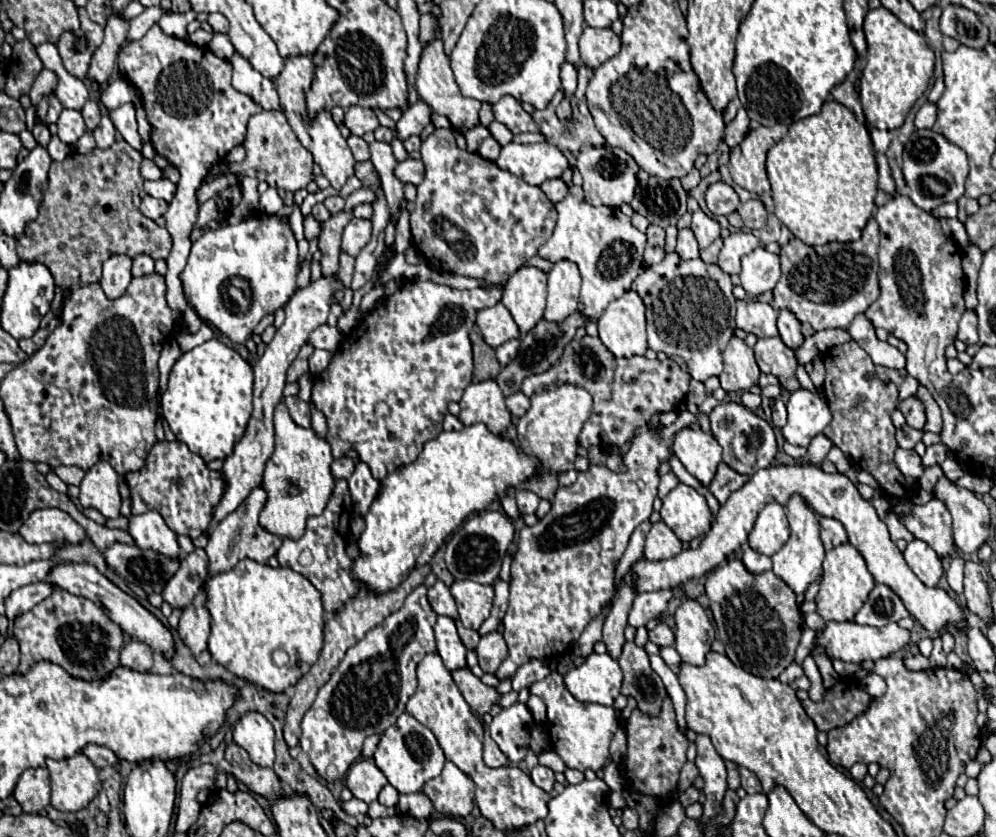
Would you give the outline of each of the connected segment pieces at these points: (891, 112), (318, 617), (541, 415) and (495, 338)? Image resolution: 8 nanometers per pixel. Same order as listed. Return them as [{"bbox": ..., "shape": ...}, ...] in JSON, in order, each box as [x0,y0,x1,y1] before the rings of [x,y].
[{"bbox":[860,7,934,131],"shape":[[[886,7],[872,9],[864,19],[868,41],[868,63],[860,77],[860,103],[866,123],[874,129],[892,131],[902,127],[912,105],[922,97],[934,73],[934,51],[926,45],[922,33],[908,29]]]},{"bbox":[204,559,324,693],"shape":[[[242,559],[234,569],[206,579],[204,591],[212,617],[208,639],[212,661],[274,693],[294,685],[314,665],[322,649],[324,607],[318,589],[304,575]]]},{"bbox":[516,383,592,473],"shape":[[[562,383],[562,385],[544,389],[542,393],[532,395],[530,401],[532,401],[532,407],[526,411],[526,415],[520,417],[518,427],[516,427],[520,449],[524,453],[536,455],[542,461],[544,469],[550,473],[562,473],[562,471],[574,469],[578,435],[592,411],[590,393],[578,385]]]},{"bbox":[476,303,520,349],"shape":[[[496,303],[490,309],[482,309],[478,313],[476,325],[480,327],[484,341],[492,349],[500,347],[502,343],[506,343],[510,339],[520,337],[520,331],[518,331],[518,327],[516,327],[510,311],[502,303]]]}]

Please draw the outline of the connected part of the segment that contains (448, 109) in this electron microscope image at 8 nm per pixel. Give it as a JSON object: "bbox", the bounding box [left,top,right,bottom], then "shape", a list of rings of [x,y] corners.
{"bbox":[416,1,482,131],"shape":[[[426,1],[422,5],[418,5],[418,11],[422,15],[432,15],[436,19],[436,37],[432,41],[428,41],[424,47],[422,47],[422,55],[420,55],[420,65],[418,65],[418,73],[416,73],[416,91],[418,95],[432,107],[434,113],[440,113],[440,115],[446,115],[452,123],[452,127],[456,127],[456,131],[466,131],[474,125],[478,125],[478,111],[482,107],[480,101],[476,99],[470,99],[470,97],[464,97],[454,81],[454,75],[452,75],[452,69],[450,69],[450,57],[446,55],[444,51],[444,41],[442,41],[442,33],[440,33],[440,5],[432,3],[432,1]]]}

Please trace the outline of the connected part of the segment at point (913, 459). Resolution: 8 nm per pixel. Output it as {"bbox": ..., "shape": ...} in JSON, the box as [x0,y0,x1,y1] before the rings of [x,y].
{"bbox":[894,449,924,479],"shape":[[[896,449],[896,457],[894,457],[898,469],[902,471],[904,477],[912,477],[912,479],[918,479],[924,471],[922,467],[922,461],[918,457],[916,451],[908,451],[908,449]]]}

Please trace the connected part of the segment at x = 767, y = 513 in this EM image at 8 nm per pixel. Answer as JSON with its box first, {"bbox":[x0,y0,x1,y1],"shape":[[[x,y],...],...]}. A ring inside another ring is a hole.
{"bbox":[748,503,790,555],"shape":[[[768,503],[758,515],[752,533],[748,535],[748,543],[758,553],[774,555],[788,541],[788,535],[790,529],[784,507],[780,503]]]}

